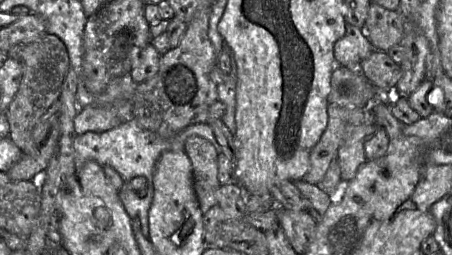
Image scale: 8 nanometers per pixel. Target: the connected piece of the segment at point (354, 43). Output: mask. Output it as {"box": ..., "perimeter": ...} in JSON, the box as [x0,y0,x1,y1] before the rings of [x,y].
{"box":[334,24,372,66],"perimeter":[[[347,24],[345,35],[335,43],[334,54],[340,64],[355,66],[371,53],[372,47],[363,28]]]}

